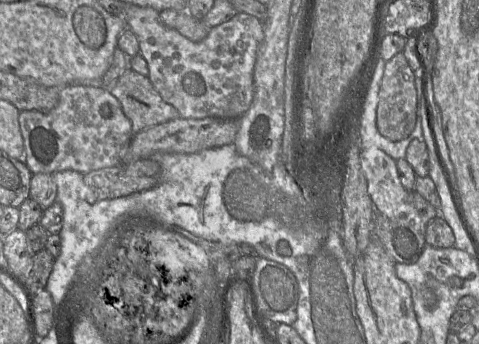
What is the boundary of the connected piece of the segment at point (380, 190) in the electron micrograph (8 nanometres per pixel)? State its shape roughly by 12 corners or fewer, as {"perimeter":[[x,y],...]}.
{"perimeter":[[361,150],[360,162],[375,210],[389,219],[406,213],[411,192],[397,160]]}

